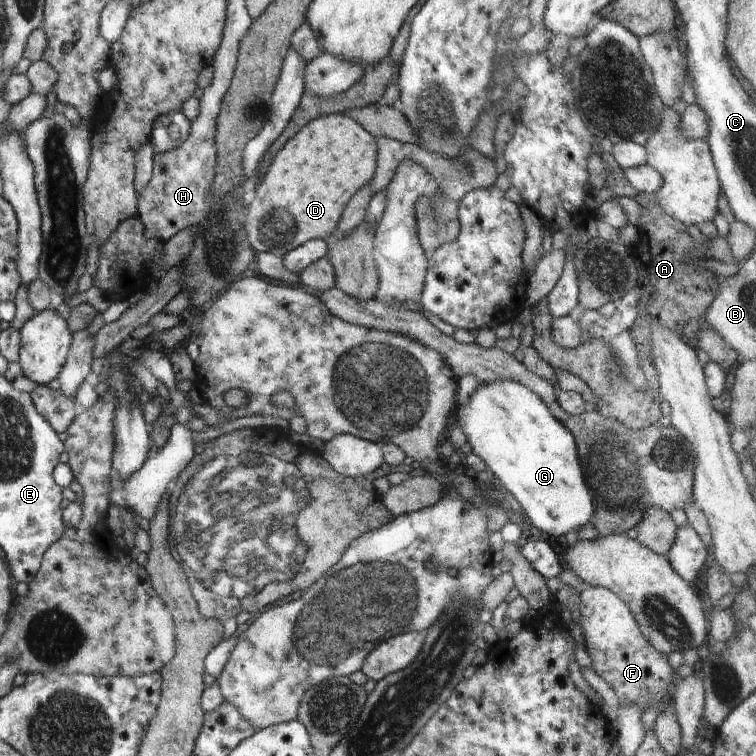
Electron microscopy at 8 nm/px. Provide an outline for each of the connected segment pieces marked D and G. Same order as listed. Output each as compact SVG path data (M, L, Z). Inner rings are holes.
M344 113L322 116L306 124L276 154L264 179L249 198L251 204L246 208L243 228L252 250L256 254L271 253L282 258L310 240L330 238L348 202L372 181L378 148L377 138Z
M510 380L478 385L477 390L464 404L460 404L457 421L467 437L467 442L502 485L519 502L523 515L529 522L551 537L561 537L569 532L590 529L595 516L590 486L586 485L580 466L579 453L572 432L568 431L550 413L546 404L528 388Z

